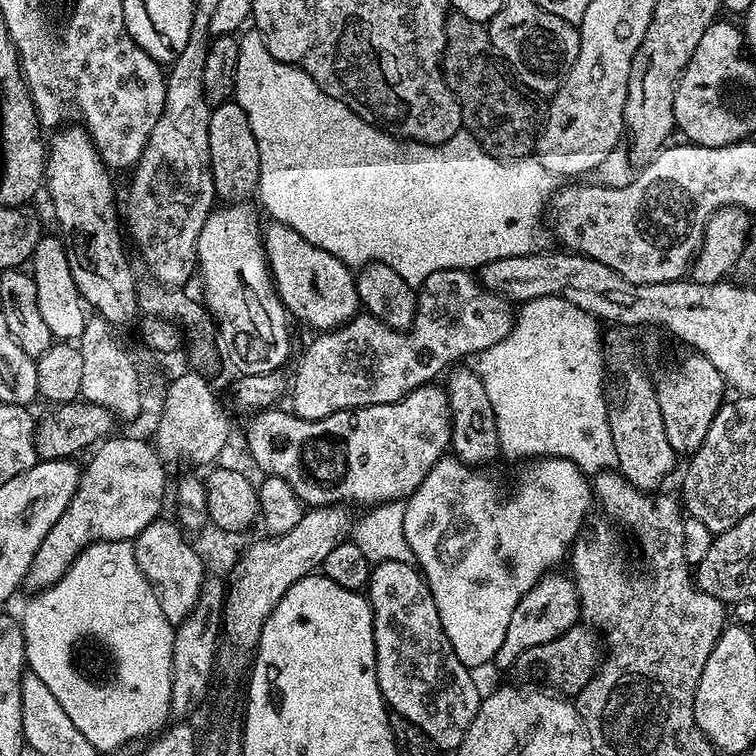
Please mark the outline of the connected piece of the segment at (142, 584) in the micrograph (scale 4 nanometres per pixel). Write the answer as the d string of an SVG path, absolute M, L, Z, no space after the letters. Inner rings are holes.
M126 540L118 542L101 542L100 544L89 544L75 562L66 570L66 574L57 584L51 584L49 588L37 591L36 596L24 608L24 616L19 617L20 628L24 631L24 659L26 661L27 671L38 674L38 678L42 678L43 684L51 690L54 698L58 698L62 710L66 710L66 714L70 718L70 722L74 722L74 726L78 726L78 730L86 737L86 742L90 742L90 746L94 746L97 753L112 752L115 748L120 748L123 744L128 744L131 740L140 740L143 736L151 737L160 729L165 727L166 721L169 719L172 711L172 655L174 654L174 638L176 633L174 625L168 621L166 614L162 614L162 606L160 600L156 596L148 579L142 574L142 570L136 561L136 555L132 549L132 544ZM79 636L89 637L97 645L104 644L105 653L111 653L117 658L118 672L107 678L91 680L90 677L84 677L82 674L70 670L70 664L66 657L70 652L70 642L76 641Z

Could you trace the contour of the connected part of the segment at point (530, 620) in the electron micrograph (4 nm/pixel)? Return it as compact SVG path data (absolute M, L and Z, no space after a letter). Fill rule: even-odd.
M545 574L518 602L514 614L510 614L510 626L506 626L506 638L502 638L502 646L498 646L495 667L508 668L519 661L526 650L534 646L542 646L546 642L554 642L566 630L577 627L580 620L580 599L576 593L576 582L571 578L555 580L555 575Z

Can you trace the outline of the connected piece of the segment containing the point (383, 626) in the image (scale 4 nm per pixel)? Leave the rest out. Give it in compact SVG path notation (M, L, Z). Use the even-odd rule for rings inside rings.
M393 560L375 565L366 595L374 618L376 673L385 704L395 715L414 722L442 750L455 750L474 722L482 692L476 689L470 669L458 662L419 567Z

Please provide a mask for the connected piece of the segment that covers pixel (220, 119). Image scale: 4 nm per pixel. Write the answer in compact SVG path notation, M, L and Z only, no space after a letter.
M235 100L215 105L210 116L208 134L210 170L217 197L224 202L240 202L248 198L251 192L253 195L260 182L260 155L245 111Z

